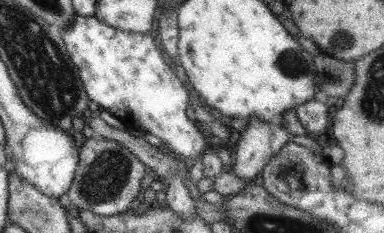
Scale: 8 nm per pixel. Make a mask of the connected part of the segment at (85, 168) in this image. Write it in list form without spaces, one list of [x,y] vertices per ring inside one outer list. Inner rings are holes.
[[[93,135],[78,148],[79,162],[75,168],[67,198],[79,210],[90,210],[99,216],[111,216],[130,210],[135,197],[140,197],[140,180],[145,176],[145,166],[123,146],[115,141]]]

